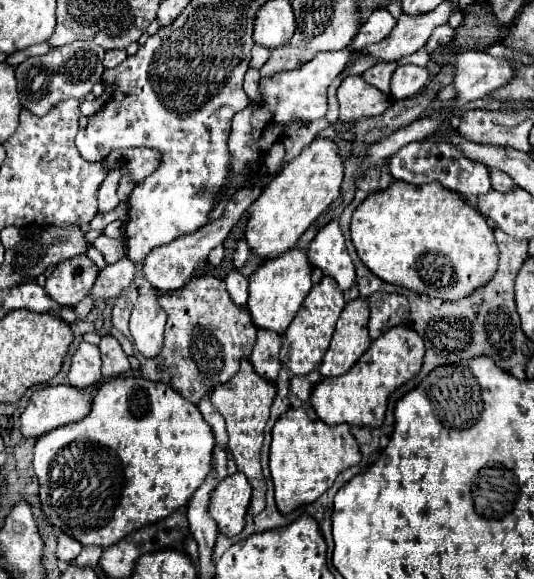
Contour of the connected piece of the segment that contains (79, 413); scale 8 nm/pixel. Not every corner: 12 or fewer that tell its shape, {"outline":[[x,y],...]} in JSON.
{"outline":[[40,388],[20,414],[24,438],[78,422],[92,392]]}

